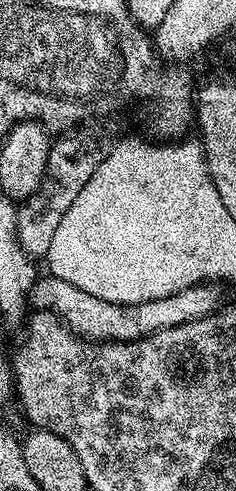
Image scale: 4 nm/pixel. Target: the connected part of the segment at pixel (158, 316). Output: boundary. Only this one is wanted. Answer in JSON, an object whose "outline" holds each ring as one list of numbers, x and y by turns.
{"outline":[[50,273,39,276,28,294,29,304,38,305,46,301,73,334,95,342,132,342,165,328,176,328,213,314,219,308,220,295,217,286,203,283,187,287,170,297,154,301,122,306,120,303,102,301,85,290,78,289,68,281]]}

